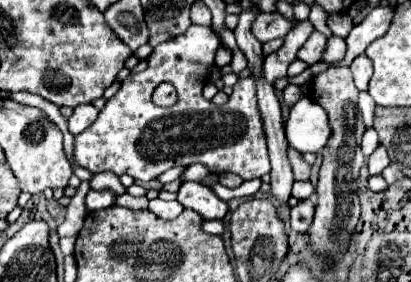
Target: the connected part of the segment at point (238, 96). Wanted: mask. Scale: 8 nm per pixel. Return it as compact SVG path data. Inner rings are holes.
M193 24L185 34L161 42L147 58L147 68L143 72L131 74L121 82L119 92L107 100L105 108L99 112L99 118L93 126L89 126L85 132L81 132L75 138L75 160L83 168L87 168L93 174L99 172L115 172L117 176L129 174L139 182L149 182L163 174L169 168L175 166L189 166L189 164L203 164L209 168L211 174L223 174L233 172L241 176L243 180L261 178L271 172L269 156L267 156L267 144L265 144L265 132L261 130L261 116L257 112L257 100L255 100L255 84L257 78L247 76L239 80L233 88L233 94L227 104L217 106L203 98L203 86L209 76L209 68L215 64L215 52L219 48L221 40L217 40L217 34L209 26L197 26ZM171 82L177 88L177 104L169 108L159 108L151 102L151 94L157 84Z

